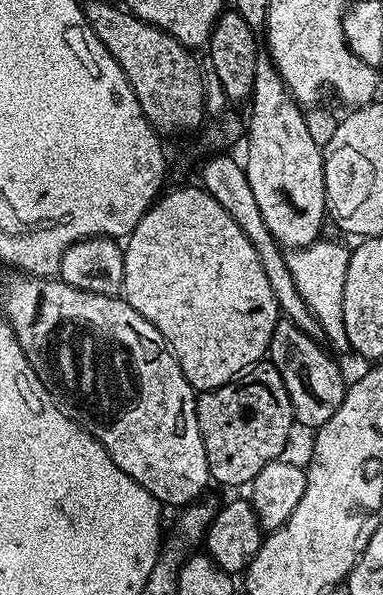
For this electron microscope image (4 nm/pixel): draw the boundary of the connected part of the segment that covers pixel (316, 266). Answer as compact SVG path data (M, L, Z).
M319 239L310 246L289 249L284 256L287 268L290 269L291 276L294 278L294 285L298 288L298 293L314 313L315 319L319 321L321 334L323 338L328 339L331 345L329 348L335 354L351 352L346 332L345 305L343 304L350 255L349 248L346 249L334 241Z

